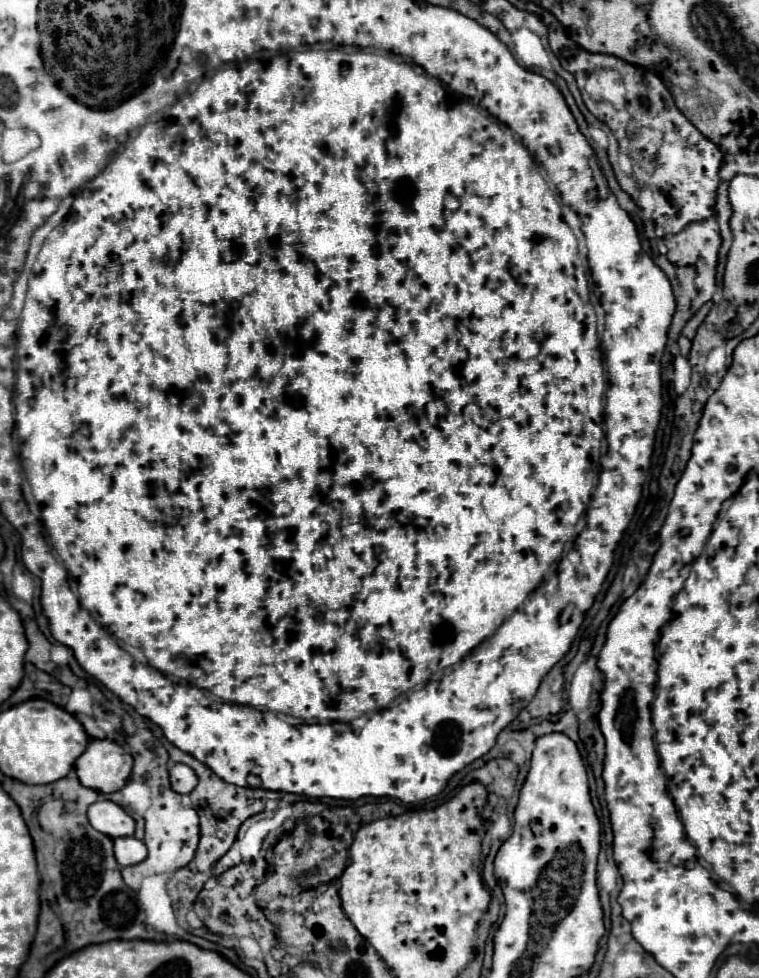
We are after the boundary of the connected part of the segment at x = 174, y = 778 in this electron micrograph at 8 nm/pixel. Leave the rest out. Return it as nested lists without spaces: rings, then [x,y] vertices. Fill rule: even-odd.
[[[174,763],[170,769],[170,783],[176,793],[184,795],[184,793],[190,793],[198,785],[198,777],[188,765]]]

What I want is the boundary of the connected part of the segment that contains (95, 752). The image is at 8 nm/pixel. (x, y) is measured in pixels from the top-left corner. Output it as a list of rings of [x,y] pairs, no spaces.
[[[92,739],[88,749],[76,759],[74,769],[84,787],[90,787],[102,793],[114,793],[114,791],[120,791],[128,783],[128,777],[132,771],[132,755],[126,753],[124,747],[120,747],[118,743],[110,739]]]

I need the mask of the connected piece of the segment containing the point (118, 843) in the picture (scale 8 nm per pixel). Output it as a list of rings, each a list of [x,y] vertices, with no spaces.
[[[118,837],[114,839],[114,855],[118,865],[128,867],[144,861],[148,851],[146,851],[146,845],[136,837]]]

